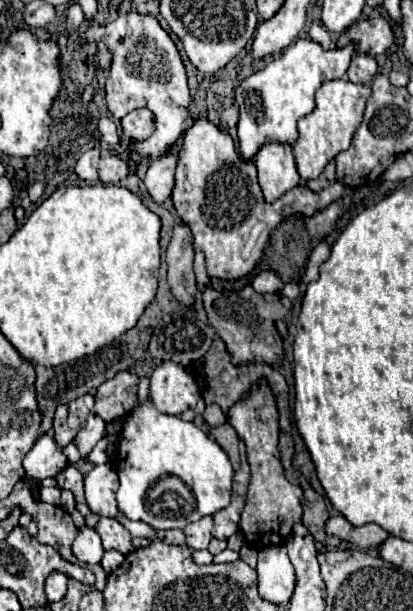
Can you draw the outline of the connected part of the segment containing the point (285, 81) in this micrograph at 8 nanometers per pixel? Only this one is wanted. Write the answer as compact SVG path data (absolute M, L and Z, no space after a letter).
M299 38L287 46L277 58L273 58L265 68L253 72L249 78L241 80L235 88L235 102L239 104L241 116L237 124L239 150L245 160L251 160L257 150L267 140L279 140L293 144L297 140L297 120L307 116L315 108L315 92L325 80L341 78L355 54L355 44L345 48L323 50L321 44Z

